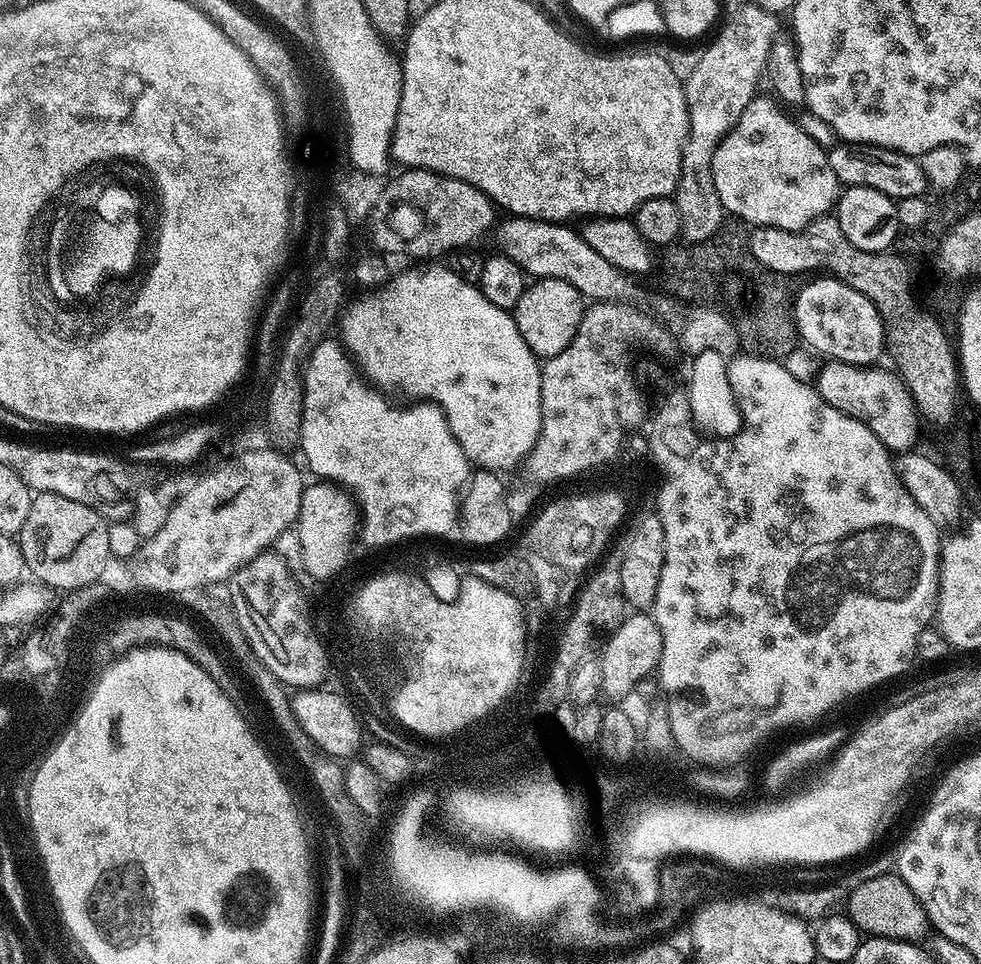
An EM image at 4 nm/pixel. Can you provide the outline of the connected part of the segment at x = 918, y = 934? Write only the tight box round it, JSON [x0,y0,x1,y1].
[846,872,930,941]

